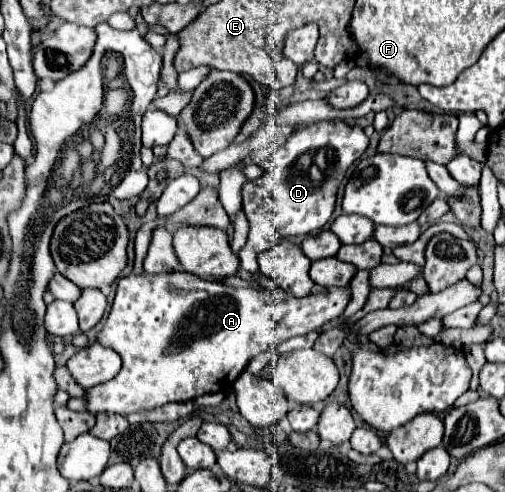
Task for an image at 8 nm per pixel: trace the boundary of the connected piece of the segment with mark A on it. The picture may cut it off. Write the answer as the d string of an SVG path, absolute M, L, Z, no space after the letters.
M170 272L170 274L130 274L118 280L116 298L98 342L112 348L122 358L122 370L106 384L98 384L86 392L88 412L116 412L132 414L138 410L152 410L168 402L186 402L210 392L226 392L232 382L244 372L246 364L260 352L274 350L288 338L314 332L326 322L344 314L352 294L350 288L332 286L326 292L308 294L306 298L294 298L282 290L272 292L268 288L234 288L222 282L208 282L194 274Z

